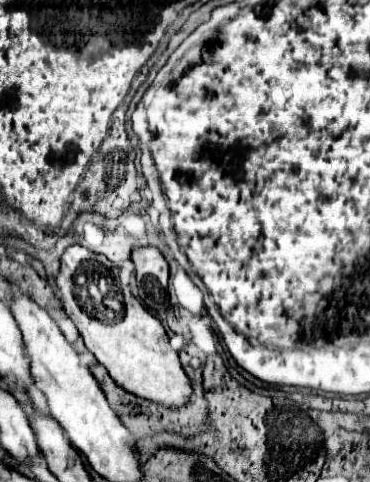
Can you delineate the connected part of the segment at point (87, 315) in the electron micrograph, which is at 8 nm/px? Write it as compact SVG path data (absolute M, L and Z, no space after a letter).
M80 244L68 246L60 258L56 290L60 292L62 308L76 324L84 346L108 370L118 386L140 398L162 402L172 408L190 400L190 380L180 366L178 352L168 344L162 322L132 296L130 288L120 282L118 270L112 268L104 256L94 254Z

